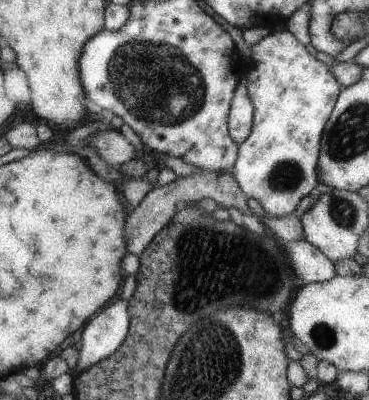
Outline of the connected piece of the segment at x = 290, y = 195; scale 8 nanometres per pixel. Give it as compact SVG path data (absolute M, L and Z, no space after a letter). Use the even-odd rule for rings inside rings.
M286 29L272 30L249 48L251 58L242 79L247 82L247 94L253 107L253 122L250 135L238 144L239 153L229 170L244 196L258 201L265 216L284 217L294 214L302 199L315 189L323 130L342 88L336 82L331 66L308 54L305 46L297 42Z

